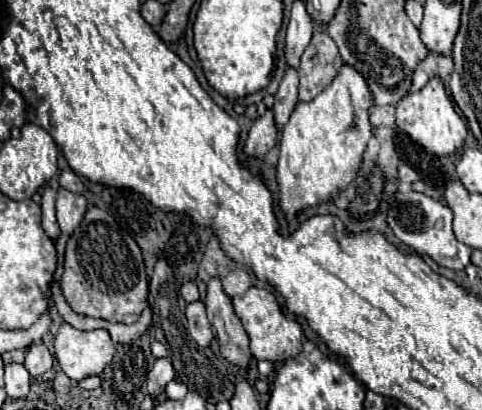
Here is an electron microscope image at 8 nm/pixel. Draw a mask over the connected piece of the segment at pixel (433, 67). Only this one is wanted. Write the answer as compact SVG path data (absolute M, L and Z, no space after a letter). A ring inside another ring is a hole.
M429 52L427 58L423 62L419 62L419 66L415 68L409 92L413 94L413 92L421 90L429 82L429 78L433 78L433 76L439 76L443 82L447 82L451 76L451 70L453 70L453 58Z

